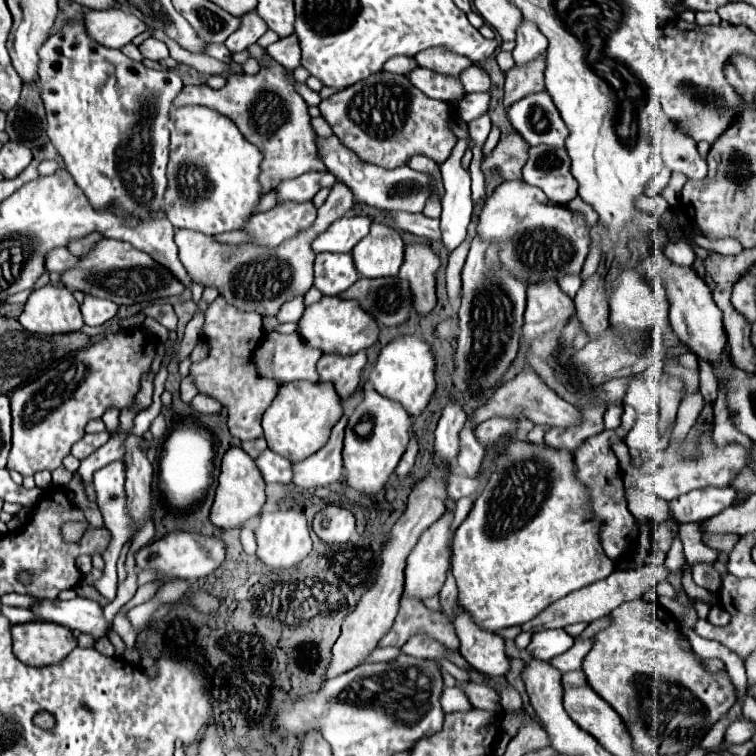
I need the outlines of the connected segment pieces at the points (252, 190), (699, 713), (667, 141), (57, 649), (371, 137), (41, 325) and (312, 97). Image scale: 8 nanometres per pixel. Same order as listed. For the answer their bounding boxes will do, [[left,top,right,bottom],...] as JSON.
[[164,105,262,235],[582,599,736,753],[662,121,708,181],[12,621,76,667],[318,71,456,169],[18,285,84,335],[296,83,322,105]]

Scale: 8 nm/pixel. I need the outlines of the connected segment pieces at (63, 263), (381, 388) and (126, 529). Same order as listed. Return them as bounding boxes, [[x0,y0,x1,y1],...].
[[46,247,78,271],[368,335,436,417],[94,461,136,599]]

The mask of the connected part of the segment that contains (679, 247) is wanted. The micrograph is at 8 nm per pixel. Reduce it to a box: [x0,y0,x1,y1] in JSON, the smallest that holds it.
[664,241,694,267]

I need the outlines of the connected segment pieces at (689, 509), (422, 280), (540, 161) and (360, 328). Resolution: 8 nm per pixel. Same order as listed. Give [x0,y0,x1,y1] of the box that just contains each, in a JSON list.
[[668,487,736,525],[400,243,440,315],[522,145,578,205],[298,295,380,355]]

